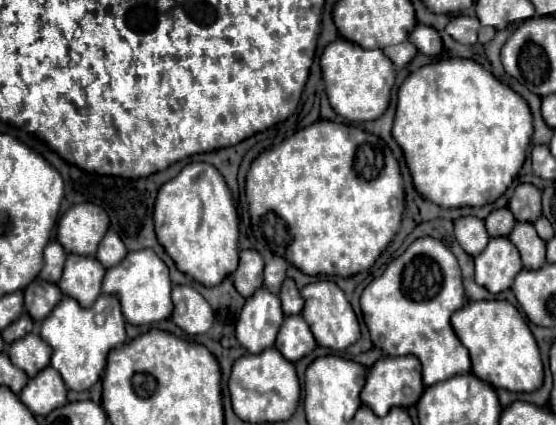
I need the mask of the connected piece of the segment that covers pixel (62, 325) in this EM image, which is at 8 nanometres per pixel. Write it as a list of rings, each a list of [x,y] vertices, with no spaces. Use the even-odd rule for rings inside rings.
[[[101,295],[93,307],[83,309],[75,299],[63,297],[55,311],[41,321],[41,337],[53,347],[51,367],[55,367],[65,385],[73,391],[85,391],[93,387],[107,363],[107,353],[113,347],[125,343],[125,317],[121,313],[119,299],[115,295]]]

